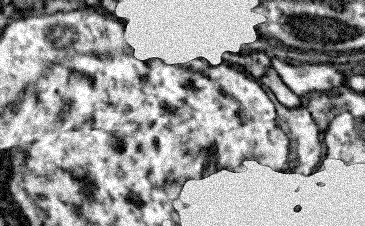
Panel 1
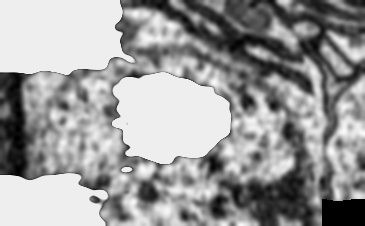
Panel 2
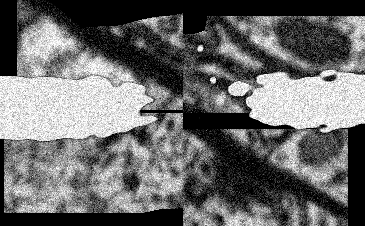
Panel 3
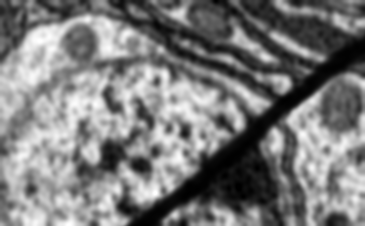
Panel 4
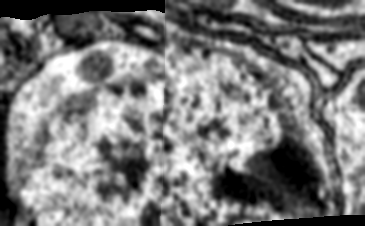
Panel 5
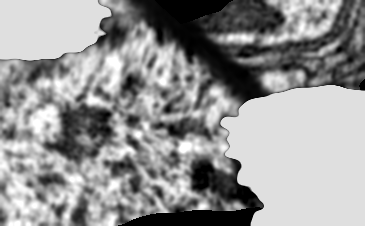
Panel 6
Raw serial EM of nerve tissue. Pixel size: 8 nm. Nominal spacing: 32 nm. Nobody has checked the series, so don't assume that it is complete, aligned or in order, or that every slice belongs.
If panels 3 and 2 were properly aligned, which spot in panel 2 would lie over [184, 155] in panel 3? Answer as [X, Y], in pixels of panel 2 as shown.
[218, 175]

